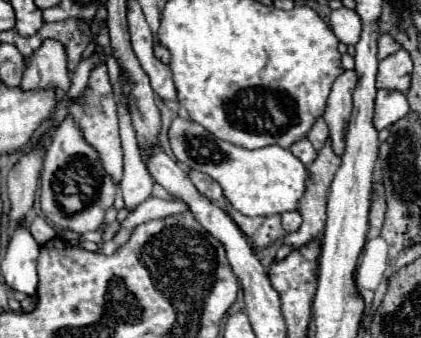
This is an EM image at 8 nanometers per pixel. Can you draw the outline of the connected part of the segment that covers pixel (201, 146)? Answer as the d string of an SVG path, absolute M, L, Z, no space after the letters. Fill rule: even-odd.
M179 116L169 128L169 142L181 164L219 182L229 204L245 216L271 216L297 210L297 204L303 198L307 168L287 148L265 146L261 150L245 150L219 140L197 122Z

